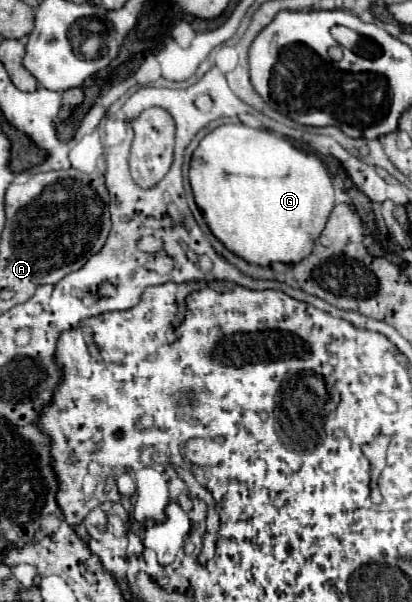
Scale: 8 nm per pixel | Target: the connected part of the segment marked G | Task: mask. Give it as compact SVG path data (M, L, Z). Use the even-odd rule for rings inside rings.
M243 123L219 125L201 139L191 159L189 183L195 203L203 211L211 233L231 253L255 265L303 261L313 251L315 239L325 229L329 213L335 205L331 177L317 155L295 147L287 137L253 129Z

